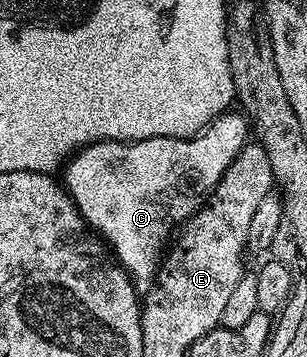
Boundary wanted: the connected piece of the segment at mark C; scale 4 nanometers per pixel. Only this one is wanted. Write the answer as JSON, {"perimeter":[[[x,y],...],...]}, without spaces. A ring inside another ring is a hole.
{"perimeter":[[[228,110],[215,117],[199,135],[190,138],[158,136],[130,142],[101,140],[98,144],[88,144],[66,161],[61,183],[74,200],[83,219],[106,240],[108,248],[115,253],[116,260],[123,265],[132,280],[151,282],[159,271],[165,255],[165,245],[172,239],[173,233],[180,226],[186,225],[207,203],[208,196],[215,191],[227,167],[247,143],[249,121],[246,115]]]}

